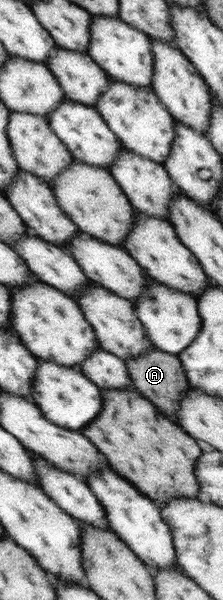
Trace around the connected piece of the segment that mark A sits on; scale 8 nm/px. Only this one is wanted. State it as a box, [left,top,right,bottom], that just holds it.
[125,346,189,423]

